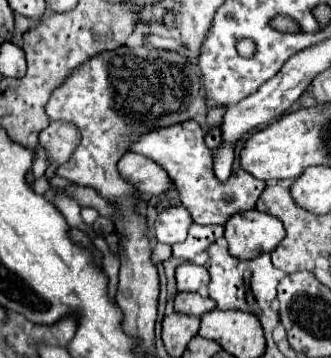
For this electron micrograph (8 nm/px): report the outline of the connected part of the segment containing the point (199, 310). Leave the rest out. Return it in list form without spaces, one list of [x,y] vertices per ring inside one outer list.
[[[179,293],[175,297],[175,311],[177,313],[185,313],[185,315],[193,315],[193,317],[201,317],[207,311],[213,311],[217,307],[217,303],[209,297],[201,297],[199,293]]]

